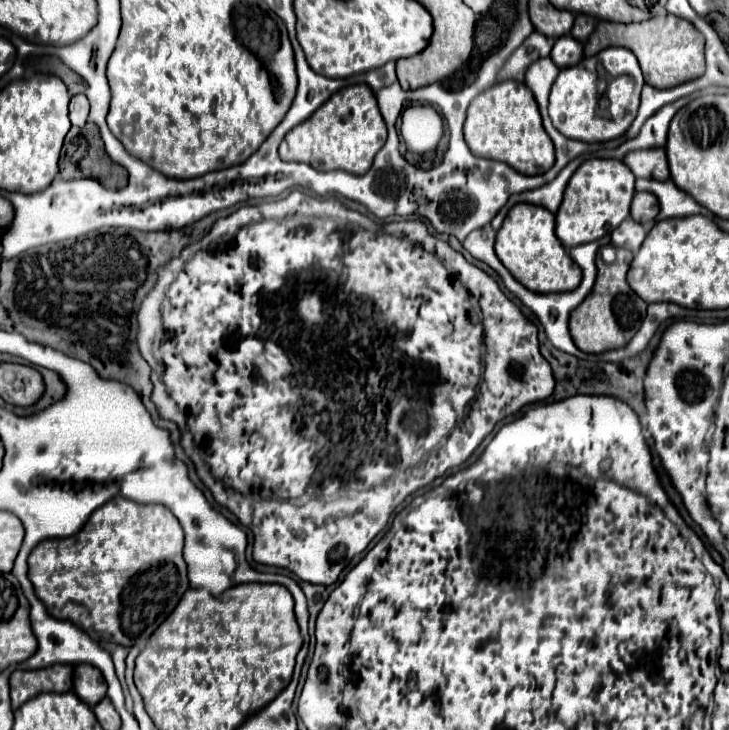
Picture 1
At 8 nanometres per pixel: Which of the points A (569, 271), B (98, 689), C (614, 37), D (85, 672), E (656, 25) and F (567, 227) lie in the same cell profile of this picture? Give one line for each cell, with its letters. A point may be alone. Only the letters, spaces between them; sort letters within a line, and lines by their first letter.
A
B D
C E
F

